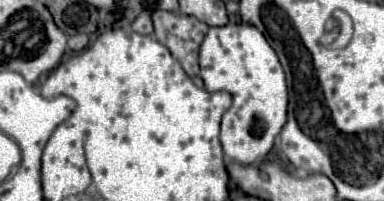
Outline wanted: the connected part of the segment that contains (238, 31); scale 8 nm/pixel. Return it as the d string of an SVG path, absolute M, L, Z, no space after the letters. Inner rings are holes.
M227 23L223 27L209 27L201 51L199 51L199 65L201 65L201 79L205 89L223 89L229 91L233 97L233 105L225 111L221 121L221 145L227 157L241 165L253 165L259 157L265 157L273 145L275 137L287 123L287 83L285 73L275 55L273 47L267 43L263 33L247 23Z

